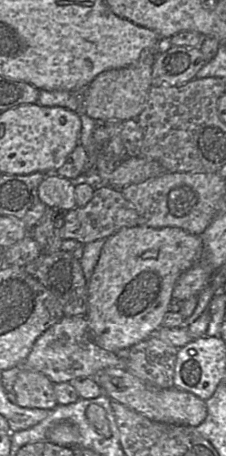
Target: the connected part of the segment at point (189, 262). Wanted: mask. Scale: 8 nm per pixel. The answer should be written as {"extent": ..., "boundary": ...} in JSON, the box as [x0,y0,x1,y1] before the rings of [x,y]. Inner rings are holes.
{"extent":[85,225,202,352],"boundary":[[[138,225],[122,228],[106,238],[87,282],[85,318],[93,341],[105,350],[116,352],[155,335],[168,311],[177,279],[199,261],[202,252],[200,236],[177,227]]]}

